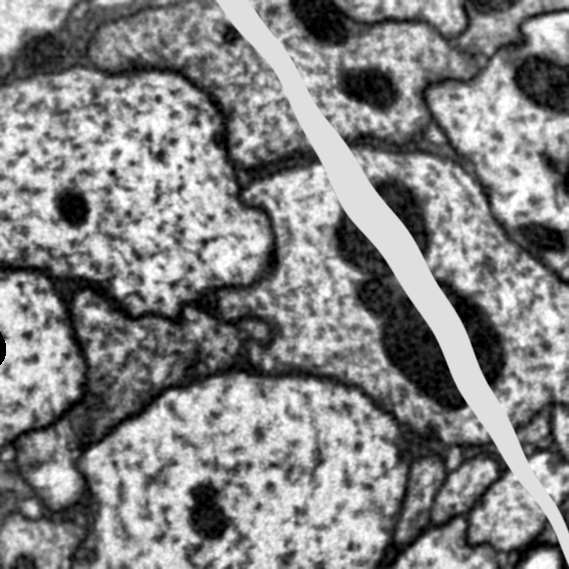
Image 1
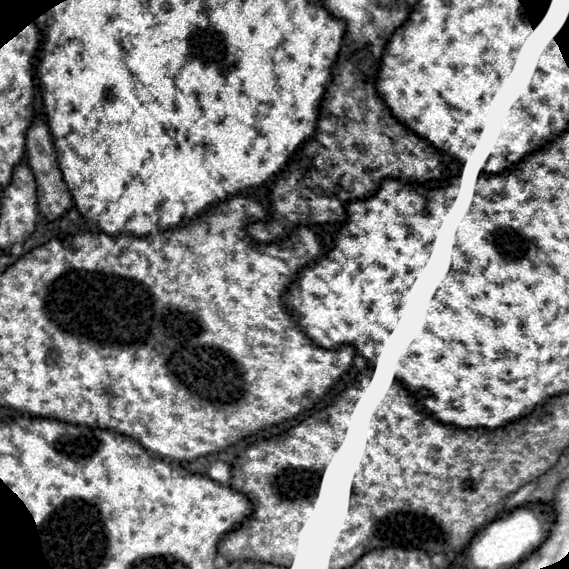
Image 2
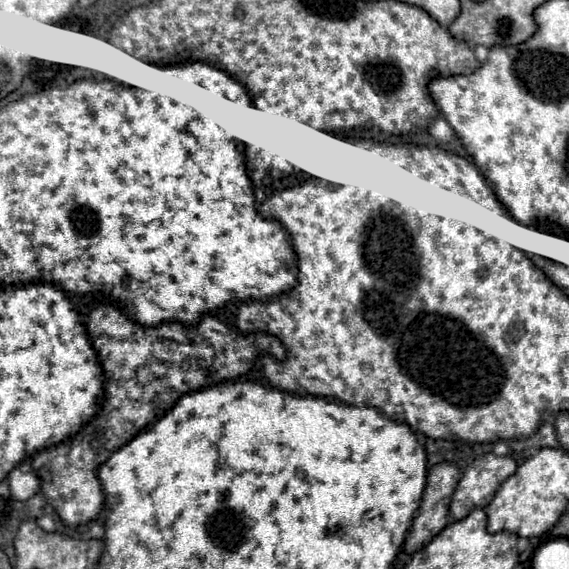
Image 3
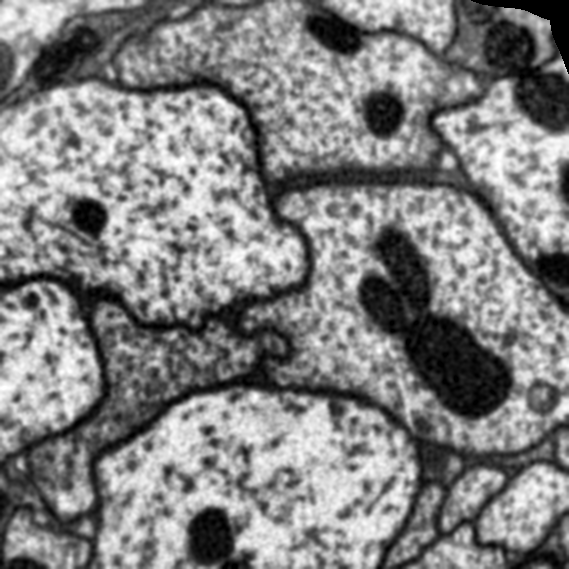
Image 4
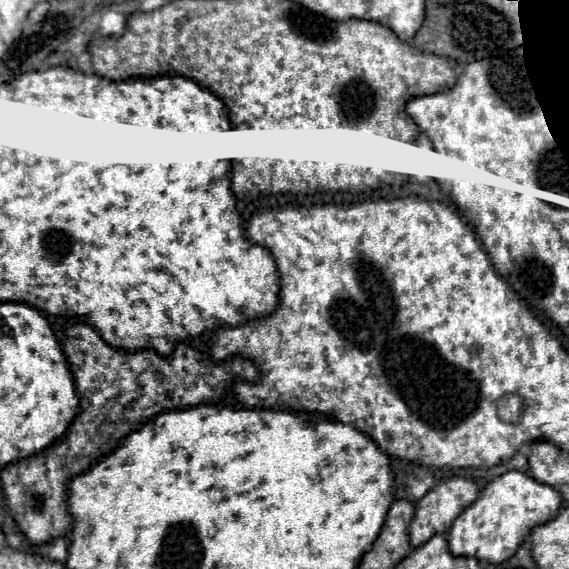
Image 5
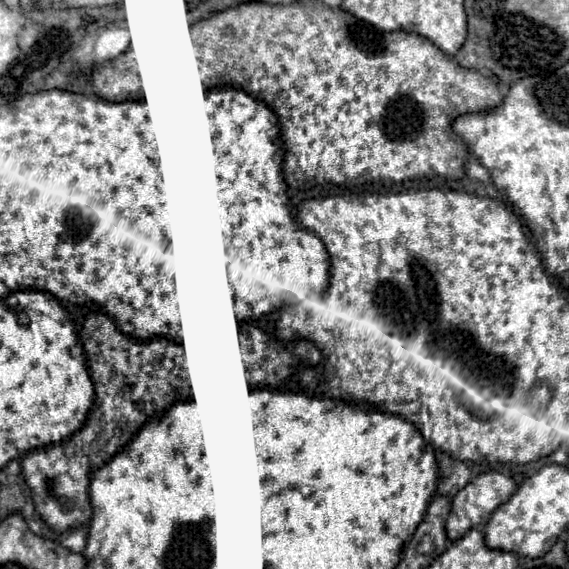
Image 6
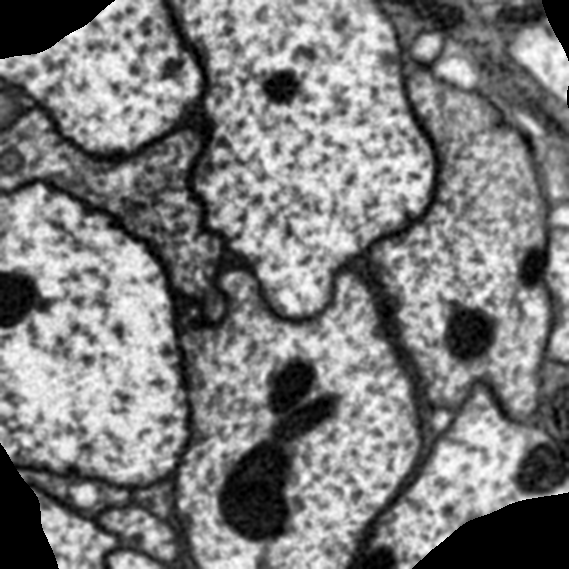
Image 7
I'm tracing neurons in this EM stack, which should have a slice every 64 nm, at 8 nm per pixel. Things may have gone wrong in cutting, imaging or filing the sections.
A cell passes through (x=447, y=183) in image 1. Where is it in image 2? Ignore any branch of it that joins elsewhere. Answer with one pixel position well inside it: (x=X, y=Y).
(x=174, y=337)

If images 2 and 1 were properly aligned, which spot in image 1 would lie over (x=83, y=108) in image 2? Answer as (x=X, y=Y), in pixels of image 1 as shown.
(x=347, y=537)

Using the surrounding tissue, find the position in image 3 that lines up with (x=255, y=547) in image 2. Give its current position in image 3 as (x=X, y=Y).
(x=442, y=40)

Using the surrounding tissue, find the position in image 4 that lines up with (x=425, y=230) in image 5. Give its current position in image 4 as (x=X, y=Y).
(x=458, y=223)

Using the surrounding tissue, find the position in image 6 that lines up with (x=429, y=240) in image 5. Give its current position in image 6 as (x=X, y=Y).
(x=476, y=229)

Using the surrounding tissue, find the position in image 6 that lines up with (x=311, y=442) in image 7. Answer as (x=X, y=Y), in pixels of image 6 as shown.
(x=453, y=309)

